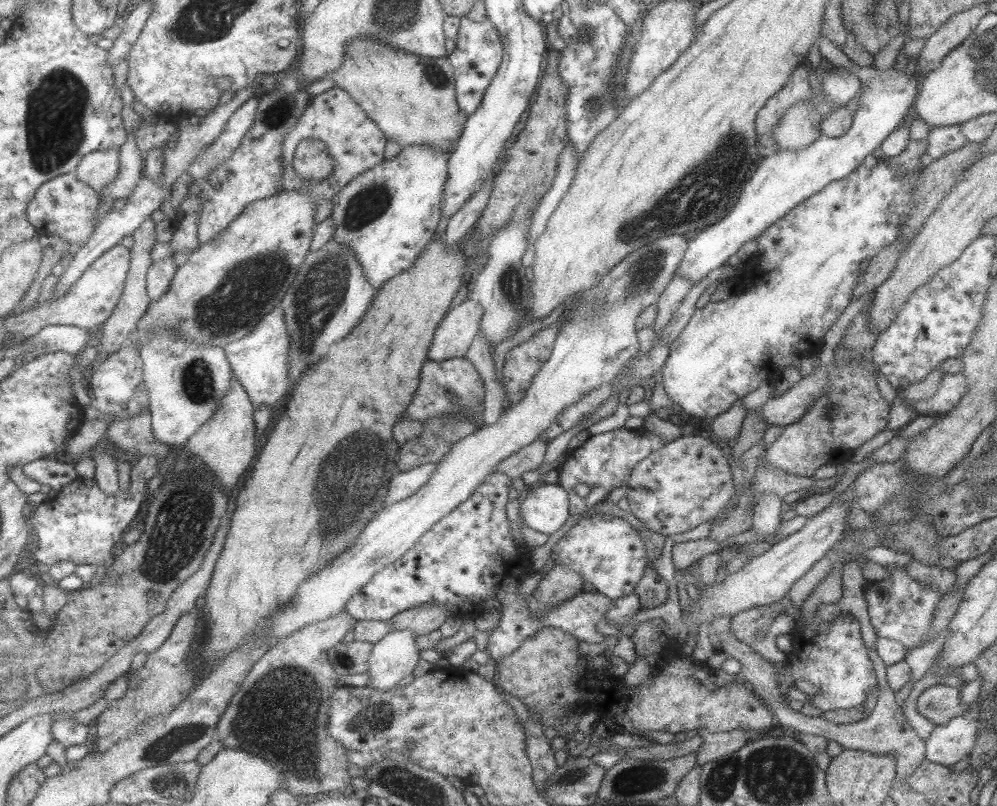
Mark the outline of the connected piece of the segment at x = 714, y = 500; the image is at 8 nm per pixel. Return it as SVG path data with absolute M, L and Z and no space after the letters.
M682 436L673 442L666 443L661 450L651 452L631 474L627 482L628 503L630 512L642 521L650 530L667 536L682 534L707 520L714 519L722 512L735 495L732 470L724 452L716 446L713 438L702 436Z

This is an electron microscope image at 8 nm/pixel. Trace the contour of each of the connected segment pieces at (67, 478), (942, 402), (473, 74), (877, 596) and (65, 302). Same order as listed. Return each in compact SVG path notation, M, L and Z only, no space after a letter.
M50 458L36 460L28 464L24 470L34 480L54 488L54 494L61 492L64 487L72 484L72 482L81 479L74 465L50 460Z
M948 373L942 377L942 382L934 396L918 400L914 405L917 415L943 415L951 411L962 399L962 395L968 390L966 376L962 373Z
M464 17L457 41L458 48L449 57L457 72L459 104L465 117L469 117L483 106L484 98L504 64L505 44L502 34L490 18L485 22L478 23L469 17Z
M907 564L902 567L886 567L890 572L890 576L884 580L867 581L864 586L864 596L868 602L868 614L870 621L878 637L891 638L901 642L907 648L915 648L920 646L920 643L928 642L926 637L932 631L932 617L936 614L937 602L941 599L942 594L934 588L926 587L915 582L907 574Z
M119 245L101 256L86 274L72 284L68 294L64 294L58 300L50 297L44 304L37 305L19 315L11 315L5 320L6 328L10 330L12 340L24 342L36 334L40 334L44 328L52 325L65 324L73 327L88 329L101 328L103 324L114 314L122 297L126 292L129 274L133 266L133 249Z

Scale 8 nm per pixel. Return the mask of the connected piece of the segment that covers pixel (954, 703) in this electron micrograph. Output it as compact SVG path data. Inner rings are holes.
M936 683L923 691L917 700L918 713L936 725L968 712L969 704L960 699L961 688Z

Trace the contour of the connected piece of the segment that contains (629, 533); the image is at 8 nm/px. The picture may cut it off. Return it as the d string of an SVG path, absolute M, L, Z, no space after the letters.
M597 514L592 515L591 518L584 519L579 521L567 534L554 546L552 550L552 554L550 556L557 564L556 567L561 568L561 566L565 566L565 568L572 568L576 570L579 574L584 576L584 579L596 588L596 591L599 593L604 593L604 595L611 597L612 599L619 599L623 596L630 595L635 592L635 588L639 585L640 580L643 579L644 572L647 571L648 558L646 554L646 544L644 544L644 540L640 538L640 534L638 534L637 530L630 525L626 520L622 518L615 518L614 516L610 516L609 514Z

